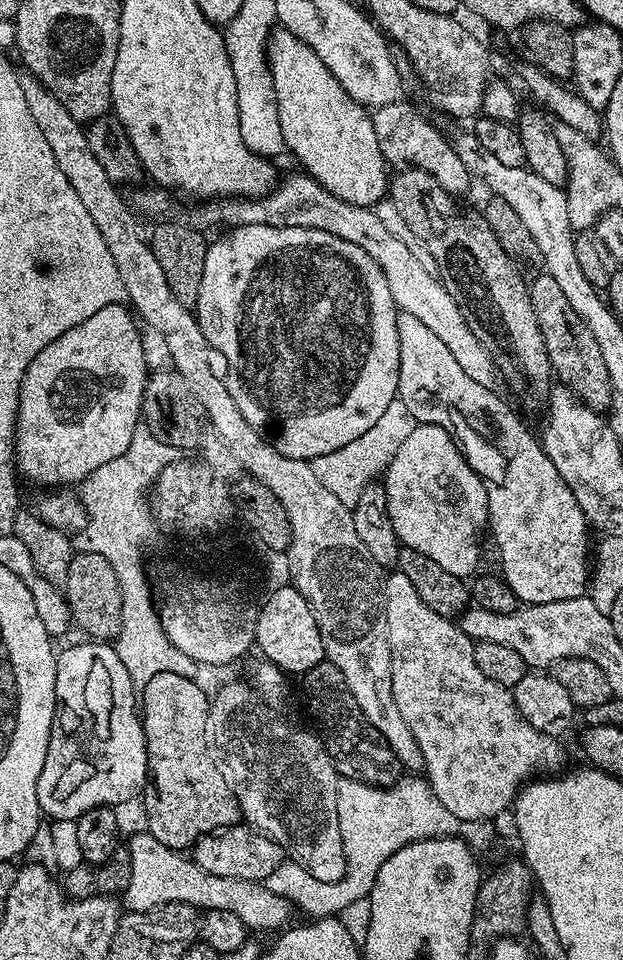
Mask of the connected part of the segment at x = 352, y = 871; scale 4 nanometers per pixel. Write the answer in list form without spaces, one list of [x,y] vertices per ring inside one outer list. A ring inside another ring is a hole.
[[[416,774],[405,775],[405,780],[397,779],[391,786],[377,786],[368,784],[365,780],[340,780],[338,786],[338,802],[340,803],[340,813],[338,822],[342,830],[342,842],[344,843],[344,876],[337,884],[317,884],[310,882],[307,875],[302,874],[300,865],[285,862],[274,870],[267,878],[268,889],[274,894],[285,896],[297,909],[309,912],[312,918],[332,918],[343,908],[348,908],[351,904],[363,901],[372,895],[372,887],[378,878],[378,870],[382,870],[382,862],[390,858],[390,854],[398,854],[402,846],[412,844],[416,840],[439,840],[441,838],[456,838],[462,828],[462,822],[438,802],[438,798],[428,787],[427,779]]]

